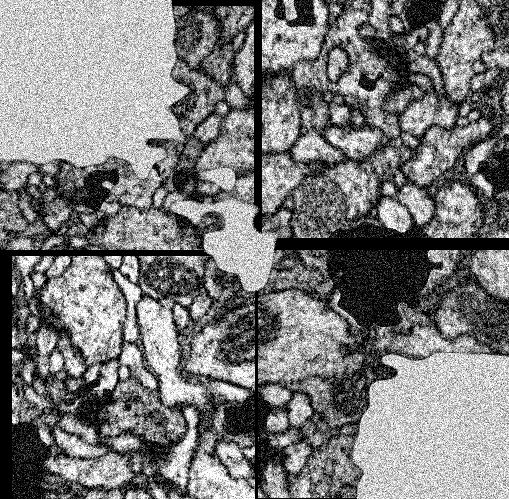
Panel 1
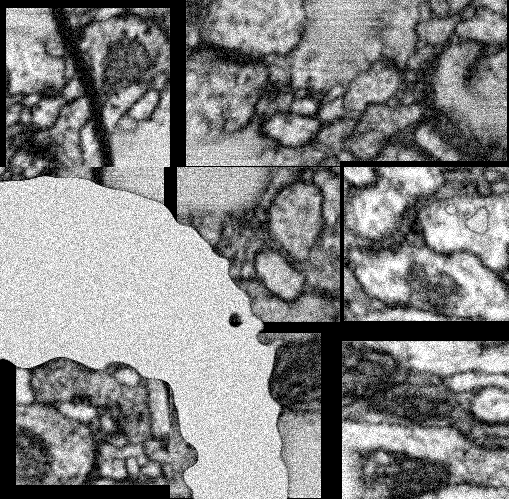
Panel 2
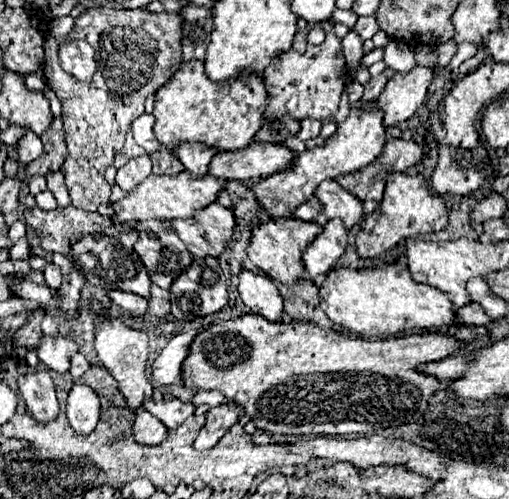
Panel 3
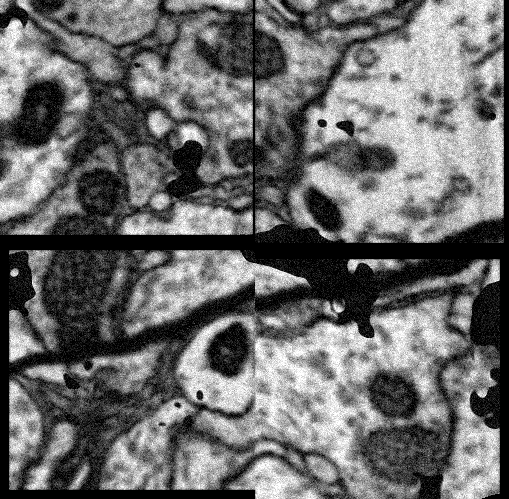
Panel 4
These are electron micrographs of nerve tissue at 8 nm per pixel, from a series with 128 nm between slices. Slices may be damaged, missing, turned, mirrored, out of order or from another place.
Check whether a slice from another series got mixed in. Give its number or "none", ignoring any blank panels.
4

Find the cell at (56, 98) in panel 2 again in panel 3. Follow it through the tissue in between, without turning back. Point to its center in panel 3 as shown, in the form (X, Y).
(29, 148)

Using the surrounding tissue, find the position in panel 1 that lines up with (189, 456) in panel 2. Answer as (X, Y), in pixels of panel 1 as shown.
(278, 477)

